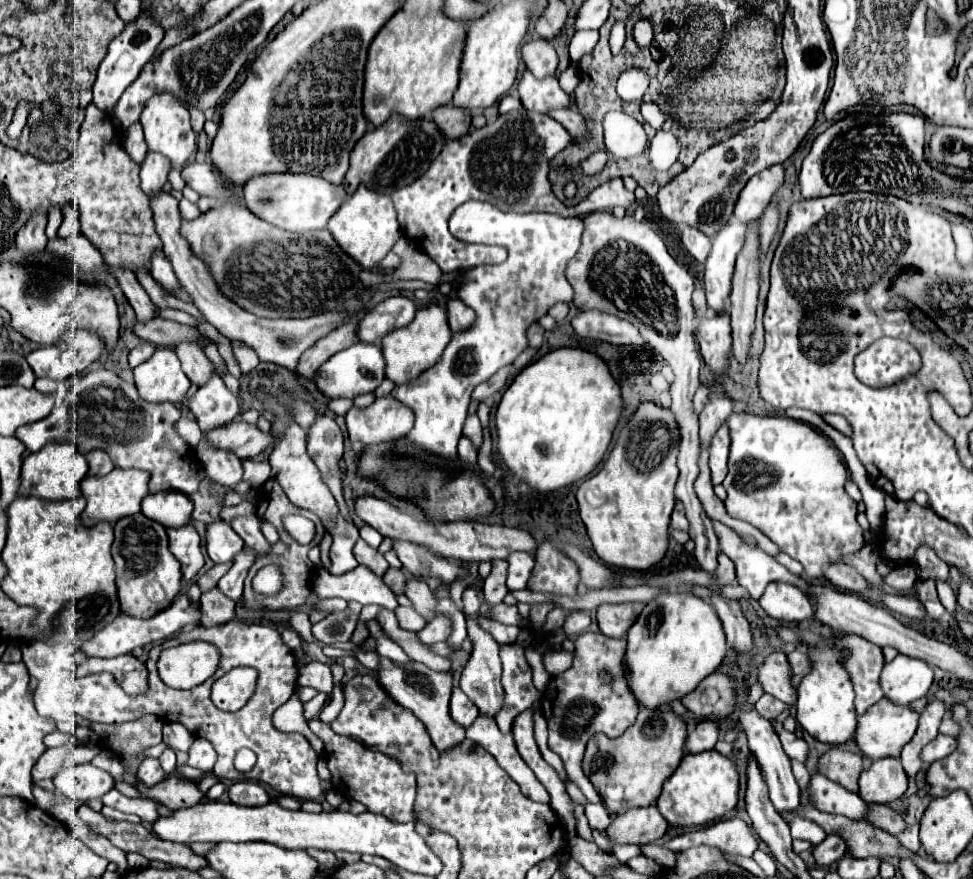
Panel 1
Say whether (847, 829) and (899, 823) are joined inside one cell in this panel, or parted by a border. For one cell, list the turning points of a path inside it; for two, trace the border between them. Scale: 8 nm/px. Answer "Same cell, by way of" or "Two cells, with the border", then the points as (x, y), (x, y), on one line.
Two cells, with the border (865, 820), (869, 824), (873, 824), (874, 827), (882, 828), (882, 831), (887, 831), (889, 832), (889, 834), (896, 835)

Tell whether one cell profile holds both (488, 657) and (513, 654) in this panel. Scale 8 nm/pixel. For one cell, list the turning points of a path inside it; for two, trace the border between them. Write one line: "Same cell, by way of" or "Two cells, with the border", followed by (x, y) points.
Two cells, with the border (494, 719), (496, 718), (496, 715), (501, 711), (505, 695), (505, 691), (502, 687), (501, 682), (502, 662), (500, 659), (500, 646)

